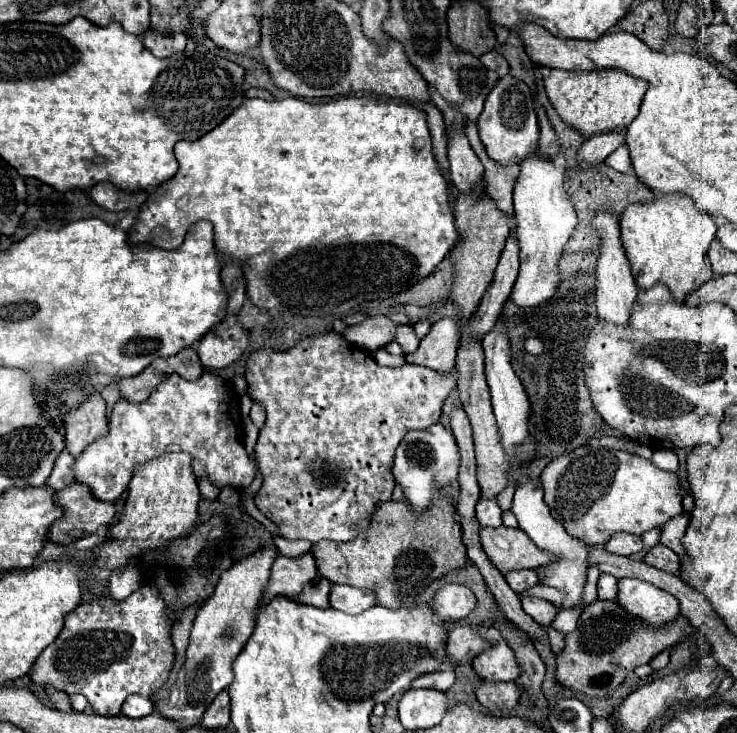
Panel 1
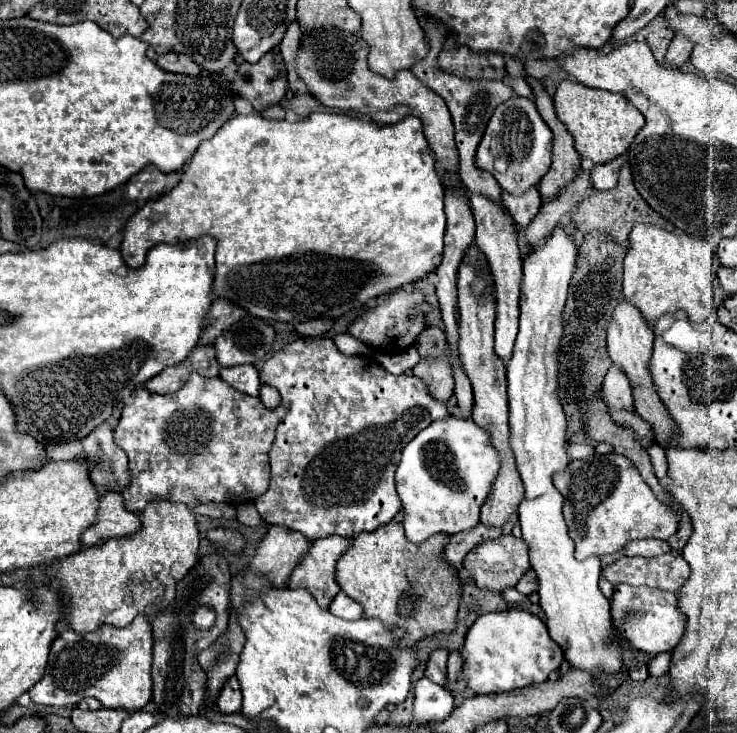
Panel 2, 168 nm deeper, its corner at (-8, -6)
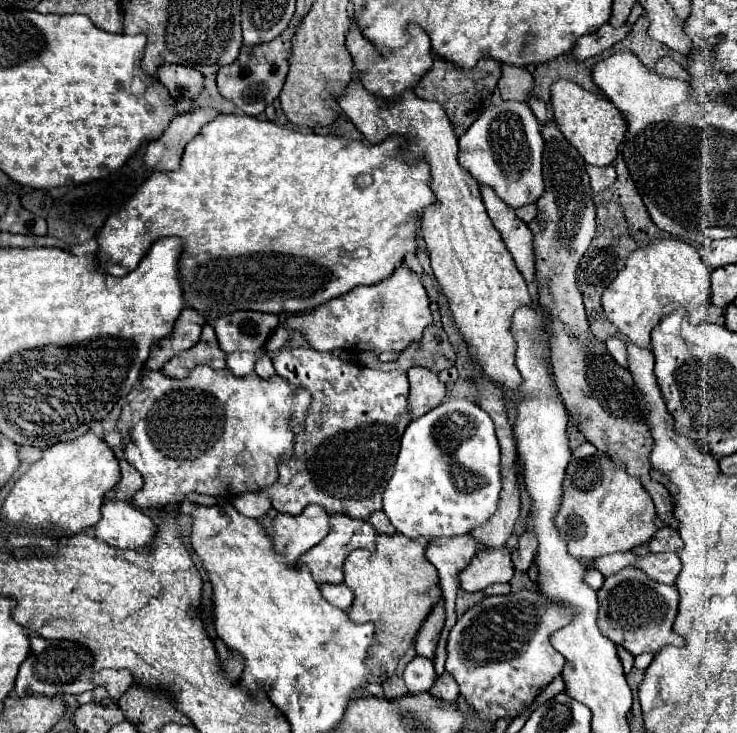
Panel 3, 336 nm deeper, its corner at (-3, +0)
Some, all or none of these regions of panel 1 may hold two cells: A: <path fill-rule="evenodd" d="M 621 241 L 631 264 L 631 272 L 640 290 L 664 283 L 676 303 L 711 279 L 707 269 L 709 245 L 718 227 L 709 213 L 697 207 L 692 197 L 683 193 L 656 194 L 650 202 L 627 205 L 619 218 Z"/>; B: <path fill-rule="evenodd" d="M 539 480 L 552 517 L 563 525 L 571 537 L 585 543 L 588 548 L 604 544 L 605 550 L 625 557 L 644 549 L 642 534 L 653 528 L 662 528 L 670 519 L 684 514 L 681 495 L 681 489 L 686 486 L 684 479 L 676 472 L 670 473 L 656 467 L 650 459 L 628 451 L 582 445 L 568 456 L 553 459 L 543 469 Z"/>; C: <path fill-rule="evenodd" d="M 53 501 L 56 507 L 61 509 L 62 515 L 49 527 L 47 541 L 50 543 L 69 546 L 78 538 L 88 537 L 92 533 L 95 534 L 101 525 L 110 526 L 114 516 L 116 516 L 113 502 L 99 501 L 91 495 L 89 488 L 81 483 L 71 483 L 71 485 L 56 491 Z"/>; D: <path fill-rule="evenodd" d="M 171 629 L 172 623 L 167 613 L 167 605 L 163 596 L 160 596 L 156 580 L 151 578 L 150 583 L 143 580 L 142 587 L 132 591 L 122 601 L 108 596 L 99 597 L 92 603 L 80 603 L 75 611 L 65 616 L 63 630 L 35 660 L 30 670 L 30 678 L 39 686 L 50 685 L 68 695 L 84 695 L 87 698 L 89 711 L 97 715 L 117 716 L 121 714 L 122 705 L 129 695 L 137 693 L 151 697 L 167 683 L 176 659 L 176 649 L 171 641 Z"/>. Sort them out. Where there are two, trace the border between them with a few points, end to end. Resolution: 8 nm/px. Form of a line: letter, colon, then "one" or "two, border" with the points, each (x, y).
A: one
B: two, border (639, 536), (624, 531), (615, 532), (604, 544)
C: one
D: one

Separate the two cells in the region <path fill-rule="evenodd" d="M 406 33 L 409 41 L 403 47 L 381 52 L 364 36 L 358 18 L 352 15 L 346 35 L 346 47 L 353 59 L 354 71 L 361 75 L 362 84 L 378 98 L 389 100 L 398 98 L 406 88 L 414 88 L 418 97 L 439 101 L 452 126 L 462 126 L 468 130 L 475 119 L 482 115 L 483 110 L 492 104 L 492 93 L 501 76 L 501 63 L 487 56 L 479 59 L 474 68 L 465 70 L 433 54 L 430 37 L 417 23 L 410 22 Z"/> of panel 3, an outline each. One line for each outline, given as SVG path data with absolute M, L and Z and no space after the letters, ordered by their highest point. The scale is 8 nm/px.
M352 15L351 25L346 35L346 47L353 59L354 71L359 72L362 84L378 98L395 100L406 88L415 88L419 79L431 69L433 64L433 49L430 37L417 23L410 22L406 27L409 41L403 47L381 52L370 39L364 36L358 18Z
M433 54L431 69L419 79L414 91L422 99L439 101L448 114L452 126L462 126L468 130L475 119L482 115L483 110L488 109L492 104L492 93L497 87L500 76L501 63L493 57L487 56L479 59L474 68L465 70Z

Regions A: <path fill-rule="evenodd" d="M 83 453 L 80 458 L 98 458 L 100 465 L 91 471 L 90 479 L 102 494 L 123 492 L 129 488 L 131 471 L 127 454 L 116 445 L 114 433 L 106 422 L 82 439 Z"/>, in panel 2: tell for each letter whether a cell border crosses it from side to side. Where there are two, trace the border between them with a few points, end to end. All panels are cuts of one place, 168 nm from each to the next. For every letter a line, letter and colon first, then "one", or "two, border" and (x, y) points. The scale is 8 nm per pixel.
A: one

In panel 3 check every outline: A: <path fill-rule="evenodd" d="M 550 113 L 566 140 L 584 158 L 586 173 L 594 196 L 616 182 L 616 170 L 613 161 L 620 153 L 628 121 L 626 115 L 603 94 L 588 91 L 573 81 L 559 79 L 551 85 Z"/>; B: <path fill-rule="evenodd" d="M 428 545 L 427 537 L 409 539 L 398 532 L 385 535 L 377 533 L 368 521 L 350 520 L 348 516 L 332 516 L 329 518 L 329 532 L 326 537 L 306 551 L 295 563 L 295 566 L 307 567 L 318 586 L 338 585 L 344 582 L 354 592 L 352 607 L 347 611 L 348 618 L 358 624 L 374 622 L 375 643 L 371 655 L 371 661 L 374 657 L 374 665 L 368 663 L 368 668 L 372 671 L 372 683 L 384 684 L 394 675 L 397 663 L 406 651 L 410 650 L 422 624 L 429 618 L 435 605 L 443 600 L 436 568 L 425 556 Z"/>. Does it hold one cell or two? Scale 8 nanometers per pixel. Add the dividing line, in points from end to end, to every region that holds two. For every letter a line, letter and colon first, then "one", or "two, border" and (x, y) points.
A: two, border (585, 164), (589, 163), (599, 166), (608, 163), (612, 164)
B: two, border (377, 533), (374, 537), (373, 550), (356, 548), (343, 560), (341, 566), (343, 581)

